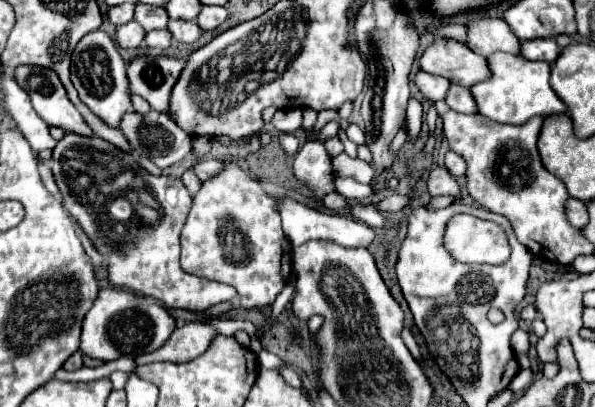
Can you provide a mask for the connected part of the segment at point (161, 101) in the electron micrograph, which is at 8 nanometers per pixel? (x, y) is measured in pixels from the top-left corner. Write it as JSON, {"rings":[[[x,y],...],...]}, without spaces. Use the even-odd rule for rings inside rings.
{"rings":[[[157,56],[153,60],[137,58],[127,68],[131,92],[145,98],[153,110],[173,118],[173,114],[169,114],[169,92],[173,90],[183,68],[185,60],[167,56]]]}

